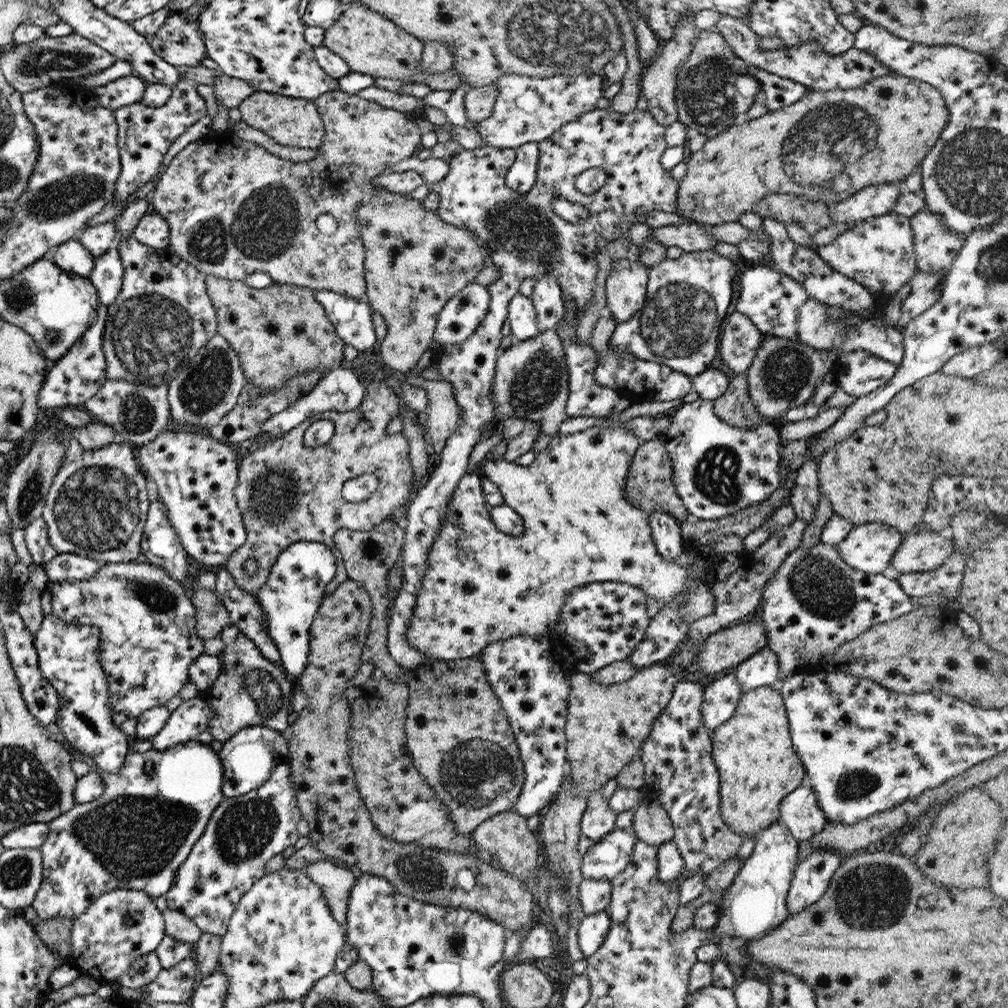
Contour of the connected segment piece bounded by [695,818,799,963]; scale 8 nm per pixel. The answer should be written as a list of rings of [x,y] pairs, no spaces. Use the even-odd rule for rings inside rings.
[[[780,818],[758,832],[752,854],[743,862],[736,878],[727,889],[723,901],[718,904],[719,919],[717,925],[710,929],[713,938],[695,950],[698,962],[711,963],[714,958],[719,956],[720,940],[724,934],[746,938],[746,942],[753,941],[780,926],[780,923],[790,916],[787,911],[787,892],[790,890],[791,880],[798,866],[798,845],[799,841]]]

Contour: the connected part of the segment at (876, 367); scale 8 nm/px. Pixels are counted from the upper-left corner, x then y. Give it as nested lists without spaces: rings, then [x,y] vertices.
[[[865,350],[840,354],[835,365],[839,379],[837,383],[857,398],[884,386],[897,369],[897,364],[882,360]]]

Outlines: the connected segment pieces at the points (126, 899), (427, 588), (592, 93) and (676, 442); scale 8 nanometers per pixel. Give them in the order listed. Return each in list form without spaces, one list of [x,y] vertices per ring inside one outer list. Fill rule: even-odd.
[[[132,889],[109,890],[95,898],[78,918],[73,919],[71,965],[100,982],[118,983],[130,965],[137,958],[155,952],[166,935],[163,914],[150,895]]]
[[[619,425],[613,427],[592,427],[582,432],[574,434],[556,434],[551,438],[550,444],[529,466],[522,467],[516,463],[507,462],[504,458],[496,461],[488,461],[481,464],[484,476],[488,477],[495,486],[498,486],[501,494],[504,496],[506,505],[509,505],[524,520],[524,532],[517,537],[510,536],[504,532],[498,531],[492,523],[490,517],[490,506],[484,499],[484,491],[482,491],[482,480],[480,470],[475,473],[465,474],[458,485],[454,488],[452,499],[448,501],[448,511],[446,511],[446,523],[442,527],[442,531],[435,538],[434,545],[430,547],[430,553],[426,555],[426,562],[429,567],[426,576],[423,578],[422,588],[418,591],[417,601],[415,602],[414,617],[410,619],[408,625],[407,641],[417,650],[425,654],[425,662],[433,660],[458,660],[470,658],[471,656],[481,654],[481,652],[491,642],[502,641],[504,638],[512,638],[527,634],[528,636],[539,636],[542,639],[551,639],[557,642],[558,636],[554,631],[558,631],[558,621],[562,615],[562,607],[565,598],[579,586],[590,584],[591,582],[621,582],[627,585],[635,586],[637,589],[645,592],[650,598],[654,596],[656,600],[660,600],[663,605],[669,605],[676,595],[680,595],[684,600],[683,608],[681,608],[682,622],[692,626],[698,618],[706,618],[714,610],[714,599],[711,590],[716,584],[716,575],[710,570],[705,578],[705,582],[693,582],[691,574],[693,573],[692,555],[690,550],[694,550],[695,544],[689,543],[683,546],[683,552],[678,559],[674,561],[666,561],[660,552],[656,551],[653,541],[653,534],[648,514],[638,509],[628,497],[626,497],[626,480],[629,473],[629,466],[635,452],[637,451],[638,437],[634,433]]]
[[[582,73],[576,77],[528,77],[518,74],[504,75],[494,86],[499,86],[492,114],[478,122],[477,130],[489,146],[518,149],[528,142],[540,143],[560,130],[567,122],[578,120],[583,114],[596,109],[607,86],[602,73]]]
[[[700,398],[694,402],[684,402],[666,415],[672,423],[662,440],[672,460],[672,486],[690,517],[715,521],[734,515],[742,509],[764,503],[780,487],[779,450],[782,444],[778,423],[765,420],[747,429],[738,428],[718,418],[713,401]]]

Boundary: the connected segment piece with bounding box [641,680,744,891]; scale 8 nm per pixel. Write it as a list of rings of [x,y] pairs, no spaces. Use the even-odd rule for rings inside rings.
[[[680,680],[676,683],[671,699],[662,714],[655,718],[649,735],[641,746],[643,749],[641,758],[645,770],[643,786],[646,790],[650,790],[666,809],[674,827],[673,840],[685,860],[684,870],[671,881],[671,891],[678,891],[690,874],[699,872],[699,866],[700,872],[708,876],[722,862],[736,857],[744,839],[725,823],[720,812],[720,773],[711,755],[711,735],[705,727],[701,709],[704,689],[696,681]]]

